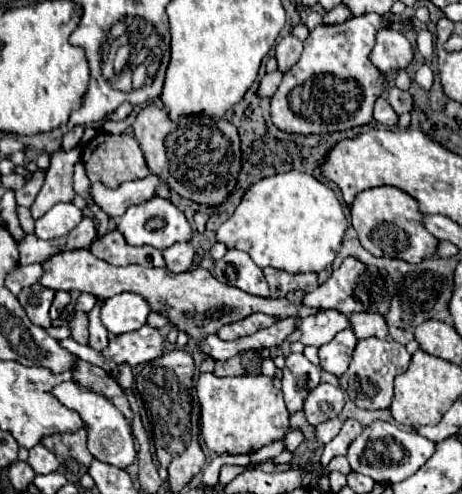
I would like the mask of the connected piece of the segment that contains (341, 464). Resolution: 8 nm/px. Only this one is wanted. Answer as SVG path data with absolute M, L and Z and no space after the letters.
M337 456L337 458L333 458L333 460L329 462L329 466L327 466L327 472L333 472L333 470L337 470L337 472L343 472L343 474L349 474L349 472L353 472L345 456Z

